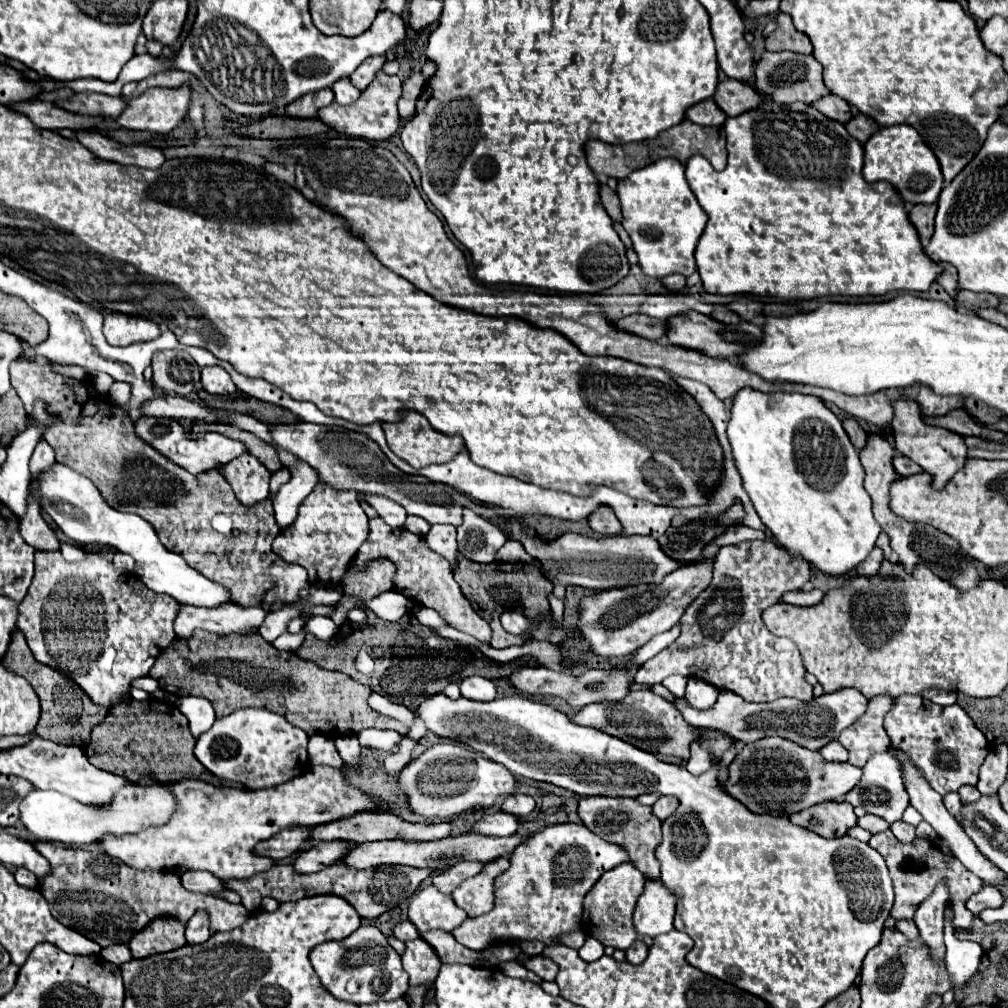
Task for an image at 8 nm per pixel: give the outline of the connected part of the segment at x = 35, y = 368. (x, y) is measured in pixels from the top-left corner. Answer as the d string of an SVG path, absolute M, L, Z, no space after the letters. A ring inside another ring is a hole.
M14 362L10 366L10 382L28 412L32 402L42 398L48 402L48 412L62 416L62 424L54 424L44 434L44 440L56 452L56 462L90 478L116 510L130 510L148 520L166 548L182 554L208 580L230 588L230 596L234 596L238 606L262 604L262 608L272 612L274 602L296 600L300 590L310 586L302 566L290 564L272 552L278 522L270 500L246 508L216 470L194 476L170 464L170 460L134 434L134 424L124 408L112 406L108 398L96 398L100 394L90 380L80 384L52 372L46 364ZM68 384L74 384L74 392L68 390ZM106 410L112 412L112 418L104 416ZM164 502L180 502L180 510Z

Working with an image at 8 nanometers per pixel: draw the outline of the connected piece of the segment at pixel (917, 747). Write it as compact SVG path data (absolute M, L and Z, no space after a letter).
M914 694L898 696L894 698L894 708L890 708L884 718L884 728L892 746L924 774L938 794L958 790L962 784L978 782L978 768L988 754L988 740L958 704L940 706Z

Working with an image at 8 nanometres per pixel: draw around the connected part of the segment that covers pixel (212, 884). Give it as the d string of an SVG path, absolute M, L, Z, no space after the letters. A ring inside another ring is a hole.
M184 872L182 874L182 886L190 892L200 892L200 894L214 894L218 896L220 892L226 890L226 882L220 880L218 876L210 872Z

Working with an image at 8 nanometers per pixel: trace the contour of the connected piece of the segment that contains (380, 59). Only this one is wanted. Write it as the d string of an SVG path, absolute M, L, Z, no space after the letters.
M370 56L366 58L358 70L354 70L354 74L350 76L350 82L358 88L358 90L364 90L376 76L376 72L384 66L386 58L384 56Z

